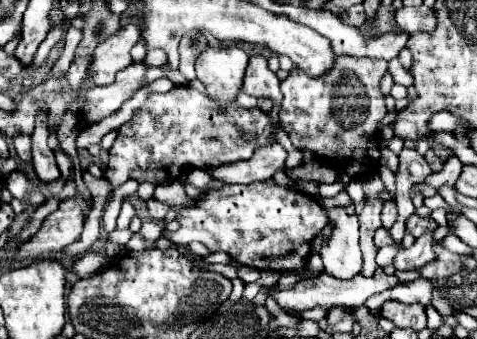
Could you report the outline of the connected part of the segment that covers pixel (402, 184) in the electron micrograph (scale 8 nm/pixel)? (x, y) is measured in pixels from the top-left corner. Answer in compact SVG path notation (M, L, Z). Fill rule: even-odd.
M403 147L399 153L399 169L395 173L395 195L397 195L397 207L399 207L399 217L397 223L389 229L391 237L399 245L405 235L405 221L413 215L413 203L409 197L409 189L411 185L423 181L432 174L429 165L425 163L425 159L415 151L415 149L407 149Z

